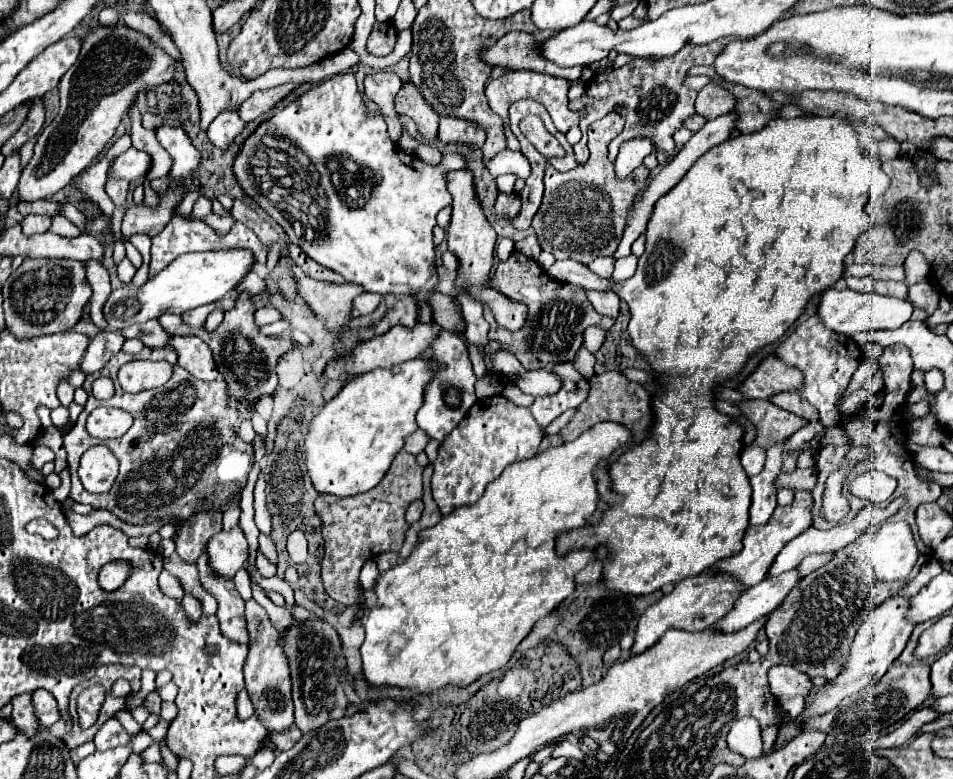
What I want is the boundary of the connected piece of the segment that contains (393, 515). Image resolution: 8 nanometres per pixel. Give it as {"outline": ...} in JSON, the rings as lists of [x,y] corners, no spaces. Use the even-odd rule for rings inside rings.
{"outline":[[[401,449],[391,461],[389,471],[381,479],[377,487],[373,487],[369,493],[361,493],[361,497],[325,497],[319,495],[315,499],[315,511],[323,523],[323,539],[325,539],[325,555],[321,561],[321,579],[327,595],[335,599],[341,605],[357,605],[357,581],[359,581],[359,571],[367,559],[375,559],[383,551],[399,551],[405,539],[405,531],[409,529],[409,523],[405,521],[405,511],[411,501],[421,499],[423,485],[421,485],[421,473],[423,467],[417,465],[415,457],[409,455],[407,451]]]}

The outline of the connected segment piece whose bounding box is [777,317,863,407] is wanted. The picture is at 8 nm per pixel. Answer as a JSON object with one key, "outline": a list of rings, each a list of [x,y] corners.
{"outline":[[[809,317],[803,321],[777,349],[777,357],[781,357],[785,363],[791,363],[799,367],[805,375],[805,385],[799,391],[799,395],[809,401],[813,407],[835,407],[845,392],[851,375],[857,371],[863,359],[863,351],[851,341],[847,335],[833,333],[827,329],[819,317]]]}

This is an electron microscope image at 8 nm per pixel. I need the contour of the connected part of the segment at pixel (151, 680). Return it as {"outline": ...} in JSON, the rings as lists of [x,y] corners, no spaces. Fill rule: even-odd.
{"outline":[[[143,671],[143,677],[141,677],[141,683],[143,683],[143,687],[141,687],[141,697],[137,697],[137,701],[133,701],[133,705],[137,707],[139,703],[143,703],[143,699],[151,693],[151,691],[155,691],[155,677],[157,677],[157,673],[155,671]]]}

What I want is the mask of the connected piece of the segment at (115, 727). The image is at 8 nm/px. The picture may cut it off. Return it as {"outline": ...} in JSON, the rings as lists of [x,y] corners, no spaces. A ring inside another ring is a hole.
{"outline":[[[109,719],[95,733],[93,743],[95,743],[97,751],[107,751],[107,749],[119,747],[119,745],[127,745],[129,743],[129,733],[123,729],[123,725],[117,719]]]}

